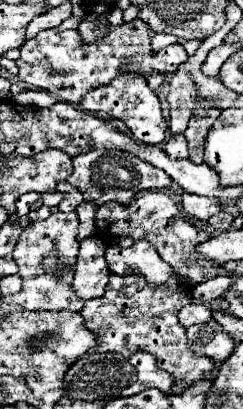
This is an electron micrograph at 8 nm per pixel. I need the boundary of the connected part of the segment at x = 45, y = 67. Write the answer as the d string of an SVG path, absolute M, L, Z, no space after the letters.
M137 18L130 23L109 27L109 33L95 43L83 43L77 29L41 31L37 33L37 37L29 39L21 47L21 57L17 59L19 79L29 89L43 89L55 95L59 101L79 103L87 91L107 85L123 73L134 73L143 77L155 73L175 73L177 67L187 61L185 49L179 43L159 51L146 49L146 43L142 43L142 40L146 40L148 28L145 22Z

